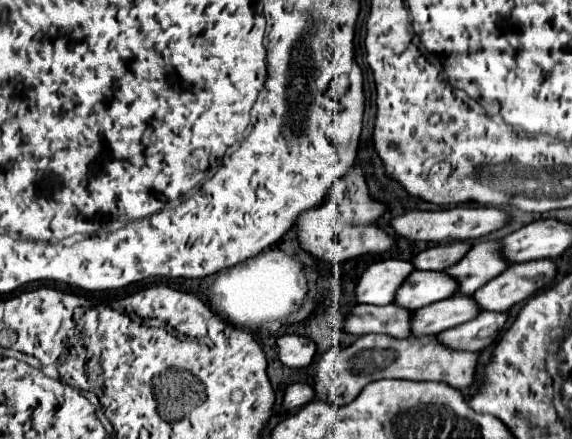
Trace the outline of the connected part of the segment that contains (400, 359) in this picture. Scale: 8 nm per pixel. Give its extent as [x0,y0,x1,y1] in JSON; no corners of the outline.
[316,335,476,405]

